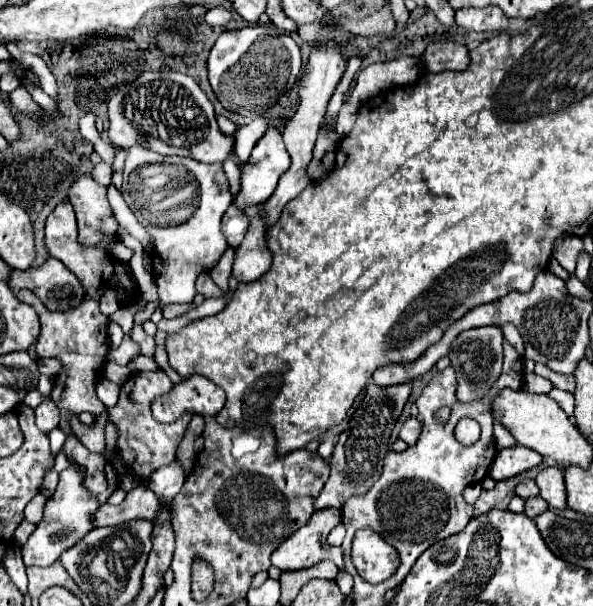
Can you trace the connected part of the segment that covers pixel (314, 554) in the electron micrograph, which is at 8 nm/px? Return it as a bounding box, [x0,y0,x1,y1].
[271,509,345,571]

